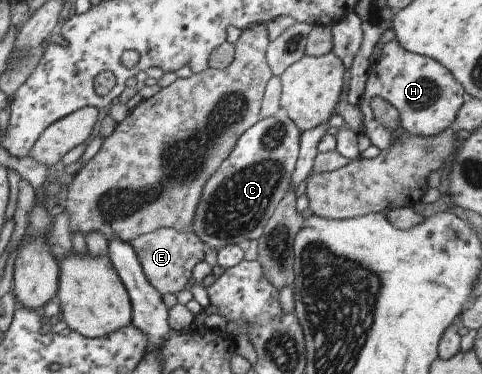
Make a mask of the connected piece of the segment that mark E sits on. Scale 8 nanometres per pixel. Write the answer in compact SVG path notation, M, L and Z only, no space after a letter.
M173 227L157 228L148 234L141 234L129 242L139 262L140 268L150 286L161 295L185 291L191 270L204 258L205 244L190 230L177 230Z

